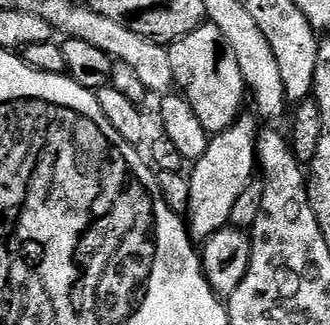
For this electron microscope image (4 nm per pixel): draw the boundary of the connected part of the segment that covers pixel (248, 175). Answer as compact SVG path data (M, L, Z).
M242 115L231 127L222 133L210 136L207 151L198 161L192 162L188 174L191 199L187 214L187 228L198 242L204 243L208 237L226 228L235 208L235 199L243 195L250 181L254 180L257 164L257 134L259 121L256 116Z

